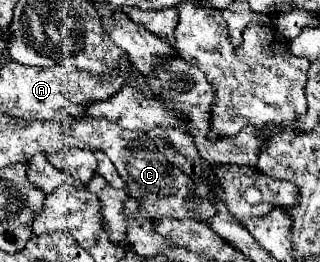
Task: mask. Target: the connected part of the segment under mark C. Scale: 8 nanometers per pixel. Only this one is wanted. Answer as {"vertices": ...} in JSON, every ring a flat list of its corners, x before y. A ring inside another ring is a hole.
{"vertices":[[70,104,66,110,62,108,54,120,66,126,66,144,82,150,102,150,114,164,120,178,126,182,126,192,130,198,136,198,140,202,140,208,146,210,152,218,198,218,198,220,210,220,216,214,216,208,210,202,200,202,194,212,188,212,188,198,192,198,194,182,188,178,182,170,172,166,166,156,160,152,156,142,148,138,144,132,134,132,120,128,118,124,112,124,108,120,84,120,88,112,88,104]]}

